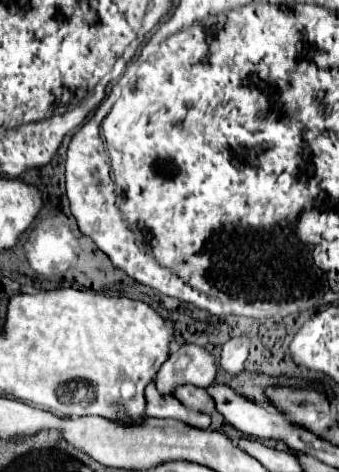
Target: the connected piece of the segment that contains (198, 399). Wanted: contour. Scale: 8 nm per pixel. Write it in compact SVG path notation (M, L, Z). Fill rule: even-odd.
M180 384L174 388L174 396L184 404L190 406L192 410L200 410L200 412L212 412L212 398L208 398L208 392L204 388L192 386L192 384Z

